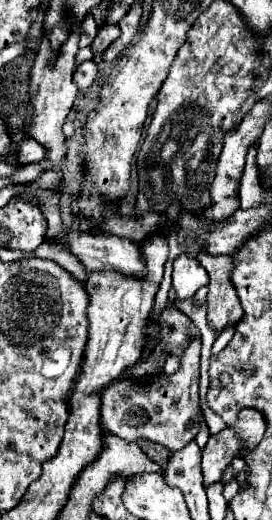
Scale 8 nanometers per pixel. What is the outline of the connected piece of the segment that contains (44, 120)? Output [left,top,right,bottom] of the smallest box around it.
[29,20,81,170]

